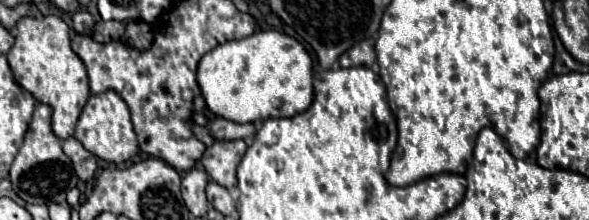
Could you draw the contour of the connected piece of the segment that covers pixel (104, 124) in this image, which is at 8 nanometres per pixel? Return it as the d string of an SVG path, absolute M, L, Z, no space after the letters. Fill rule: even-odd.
M105 90L101 94L91 94L87 104L83 106L83 112L79 116L79 122L75 126L75 138L95 156L107 160L107 162L127 162L131 160L139 146L133 132L129 106L115 90Z

